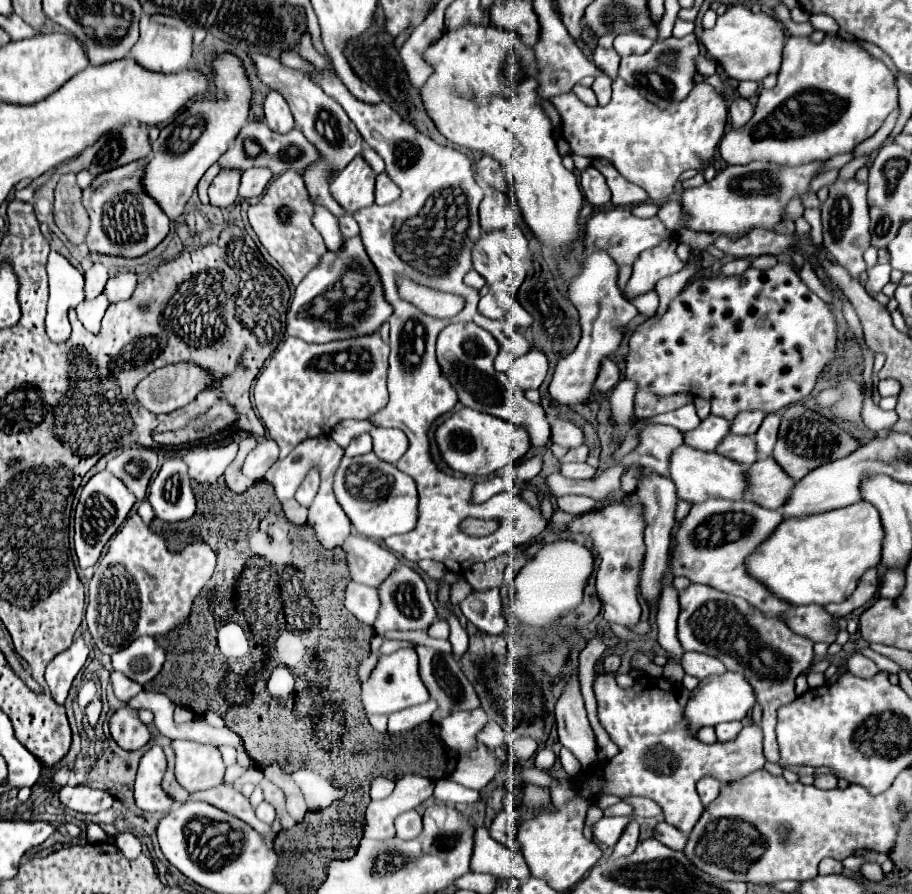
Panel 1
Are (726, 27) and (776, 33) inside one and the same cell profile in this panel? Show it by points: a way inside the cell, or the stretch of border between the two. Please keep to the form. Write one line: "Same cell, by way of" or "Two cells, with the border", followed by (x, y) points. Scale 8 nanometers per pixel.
Same cell, by way of (736, 37)

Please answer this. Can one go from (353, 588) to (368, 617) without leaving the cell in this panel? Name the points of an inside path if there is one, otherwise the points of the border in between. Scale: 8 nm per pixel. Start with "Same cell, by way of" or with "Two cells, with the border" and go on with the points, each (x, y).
Same cell, by way of (356, 603)

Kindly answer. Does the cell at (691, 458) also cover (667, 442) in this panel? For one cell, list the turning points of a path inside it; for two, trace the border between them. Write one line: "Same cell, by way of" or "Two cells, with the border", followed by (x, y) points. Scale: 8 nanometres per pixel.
Two cells, with the border (669, 477), (670, 460), (672, 454), (676, 451), (676, 448), (683, 446), (685, 443)

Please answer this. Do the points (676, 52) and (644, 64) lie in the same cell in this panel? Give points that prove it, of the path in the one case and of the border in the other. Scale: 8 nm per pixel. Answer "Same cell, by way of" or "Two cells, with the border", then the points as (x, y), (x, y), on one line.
Same cell, by way of (660, 61)

